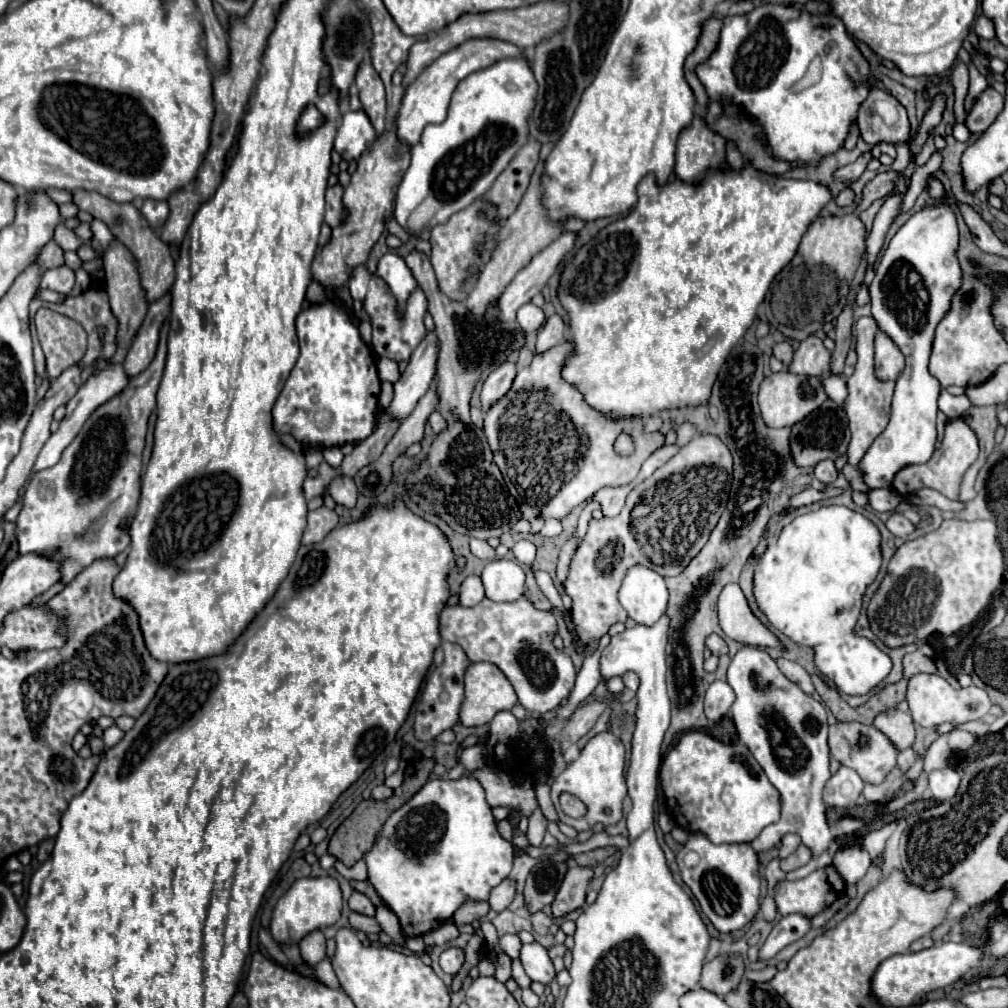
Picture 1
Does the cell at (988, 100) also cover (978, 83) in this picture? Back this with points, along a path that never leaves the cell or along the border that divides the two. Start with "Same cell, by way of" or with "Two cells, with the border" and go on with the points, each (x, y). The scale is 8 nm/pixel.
Two cells, with the border (967, 113), (971, 111), (972, 103), (975, 101), (976, 97), (979, 96), (982, 92), (984, 92), (986, 88), (990, 87)

